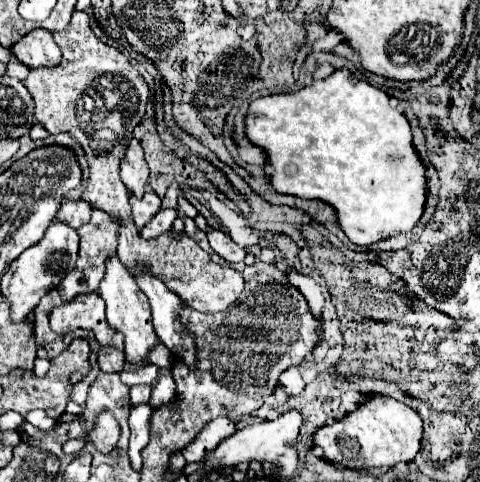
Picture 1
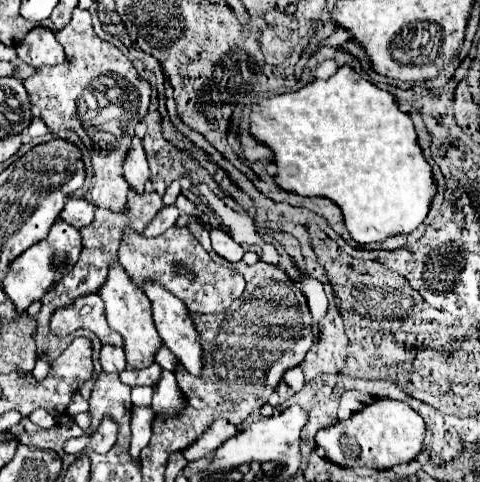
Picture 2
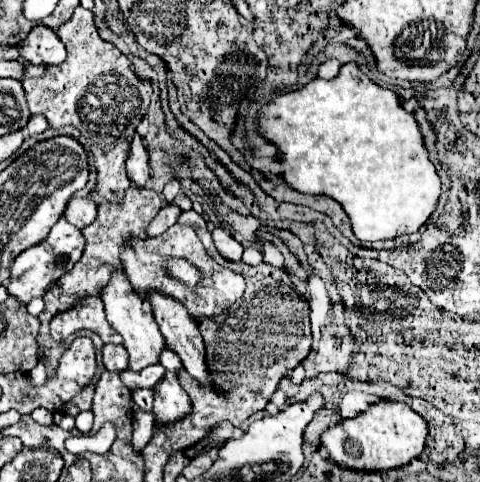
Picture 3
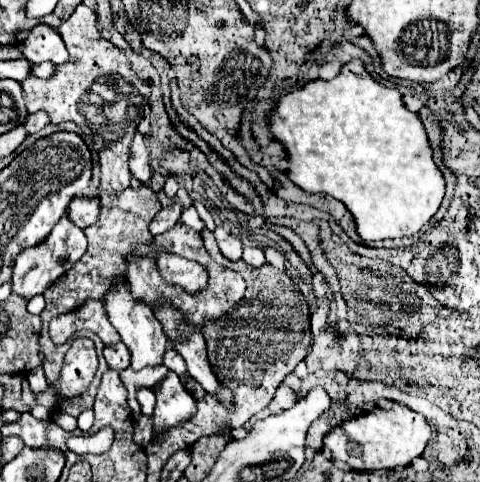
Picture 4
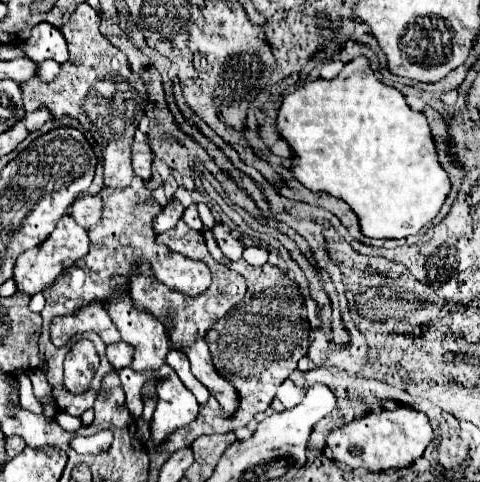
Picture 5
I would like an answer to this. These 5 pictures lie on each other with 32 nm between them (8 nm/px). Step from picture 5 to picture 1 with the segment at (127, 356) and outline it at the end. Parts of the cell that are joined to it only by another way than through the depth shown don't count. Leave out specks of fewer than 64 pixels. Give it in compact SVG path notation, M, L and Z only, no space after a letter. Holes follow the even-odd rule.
M100 348L98 366L102 372L122 372L124 370L124 352L116 350L116 348Z

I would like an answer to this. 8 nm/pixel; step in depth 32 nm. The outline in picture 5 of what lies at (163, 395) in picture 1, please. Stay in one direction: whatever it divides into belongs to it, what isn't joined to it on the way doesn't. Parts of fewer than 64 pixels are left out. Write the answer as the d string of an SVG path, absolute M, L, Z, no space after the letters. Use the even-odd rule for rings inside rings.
M173 372L156 386L156 410L152 416L152 438L148 448L160 444L172 430L190 424L196 418L198 402L194 394L184 386L178 375Z

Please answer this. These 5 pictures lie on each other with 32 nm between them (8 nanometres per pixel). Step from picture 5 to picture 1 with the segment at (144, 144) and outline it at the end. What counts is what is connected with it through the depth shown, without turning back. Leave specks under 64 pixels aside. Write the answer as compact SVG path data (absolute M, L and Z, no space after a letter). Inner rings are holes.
M130 140L126 156L120 162L120 180L126 184L128 192L136 198L142 198L148 184L148 164L138 140Z

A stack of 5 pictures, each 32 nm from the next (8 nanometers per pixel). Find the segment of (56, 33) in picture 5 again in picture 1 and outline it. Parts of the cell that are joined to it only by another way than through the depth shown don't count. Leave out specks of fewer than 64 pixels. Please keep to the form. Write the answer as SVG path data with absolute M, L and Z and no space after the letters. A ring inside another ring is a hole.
M48 30L28 32L16 44L12 44L10 52L28 68L50 68L60 64L60 48L56 48L56 42Z

